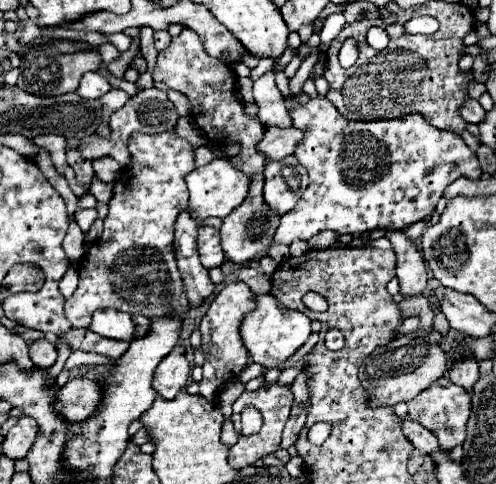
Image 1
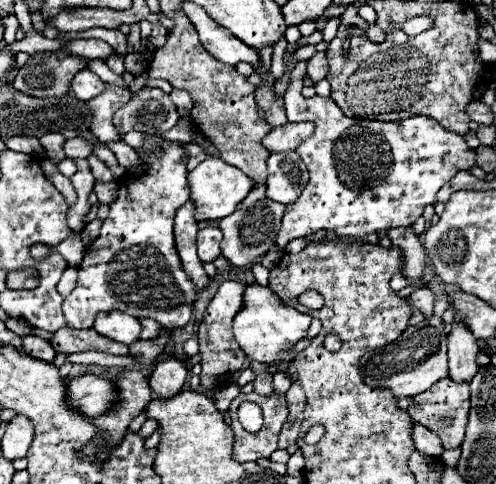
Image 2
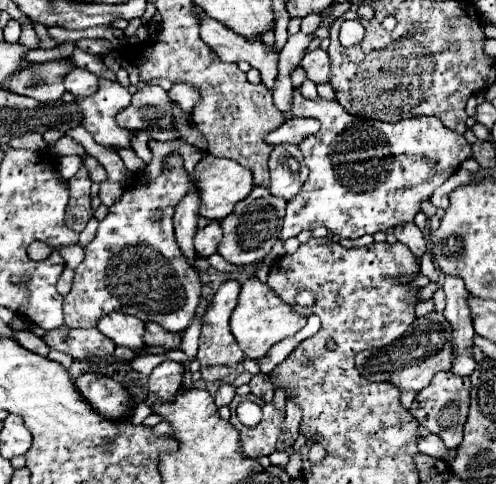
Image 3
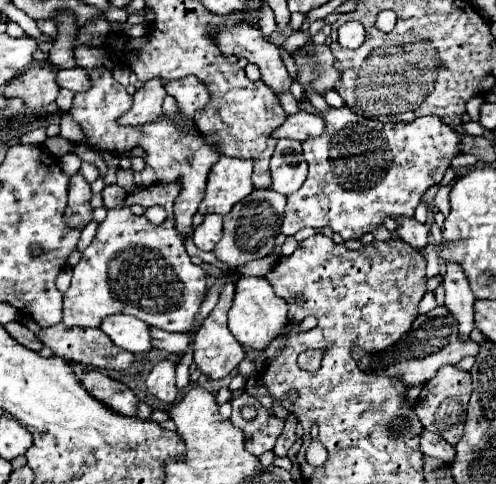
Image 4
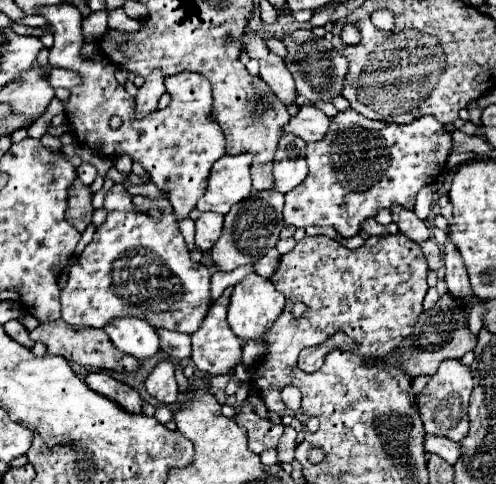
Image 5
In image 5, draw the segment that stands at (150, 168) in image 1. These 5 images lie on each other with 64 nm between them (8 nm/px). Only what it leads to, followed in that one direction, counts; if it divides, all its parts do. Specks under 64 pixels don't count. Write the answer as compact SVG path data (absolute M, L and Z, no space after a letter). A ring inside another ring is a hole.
M164 198L156 200L162 216L154 220L146 212L110 212L106 222L96 230L94 240L84 248L84 252L70 266L70 278L60 290L62 318L72 326L104 328L108 320L122 316L146 318L154 328L166 328L176 332L194 334L208 308L210 308L210 270L202 262L192 262L190 250L176 226L170 202Z

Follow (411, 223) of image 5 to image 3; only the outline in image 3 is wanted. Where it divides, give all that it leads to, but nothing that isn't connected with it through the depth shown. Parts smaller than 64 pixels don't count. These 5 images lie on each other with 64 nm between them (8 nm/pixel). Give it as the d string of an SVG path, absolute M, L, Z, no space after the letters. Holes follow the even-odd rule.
M408 222L408 224L400 224L394 228L394 236L398 238L398 242L406 244L414 256L420 260L422 254L426 252L426 236L424 232L414 224L414 222Z

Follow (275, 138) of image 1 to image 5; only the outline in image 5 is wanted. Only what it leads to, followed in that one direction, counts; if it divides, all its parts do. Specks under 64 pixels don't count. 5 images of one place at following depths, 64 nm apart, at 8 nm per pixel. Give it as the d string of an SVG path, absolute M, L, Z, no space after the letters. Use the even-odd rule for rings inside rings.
M302 104L300 112L284 126L284 132L300 136L304 142L318 142L324 138L328 126L330 118L320 108L314 104Z

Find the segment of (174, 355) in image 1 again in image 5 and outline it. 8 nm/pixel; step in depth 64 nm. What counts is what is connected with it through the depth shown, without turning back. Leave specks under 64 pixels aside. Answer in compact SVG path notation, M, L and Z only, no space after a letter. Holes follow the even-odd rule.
M160 362L144 382L150 396L154 396L162 404L174 404L178 396L174 366L170 362Z

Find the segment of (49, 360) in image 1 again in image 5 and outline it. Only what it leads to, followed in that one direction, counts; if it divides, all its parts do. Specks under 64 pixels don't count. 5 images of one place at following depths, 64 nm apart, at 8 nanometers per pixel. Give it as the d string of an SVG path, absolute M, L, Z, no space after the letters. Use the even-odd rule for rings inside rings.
M18 320L6 322L6 324L4 324L4 330L6 330L8 336L10 336L12 340L16 340L18 344L22 344L22 346L26 346L26 348L32 348L32 346L34 346L34 342L32 342L30 336L28 336L28 330L26 330Z

